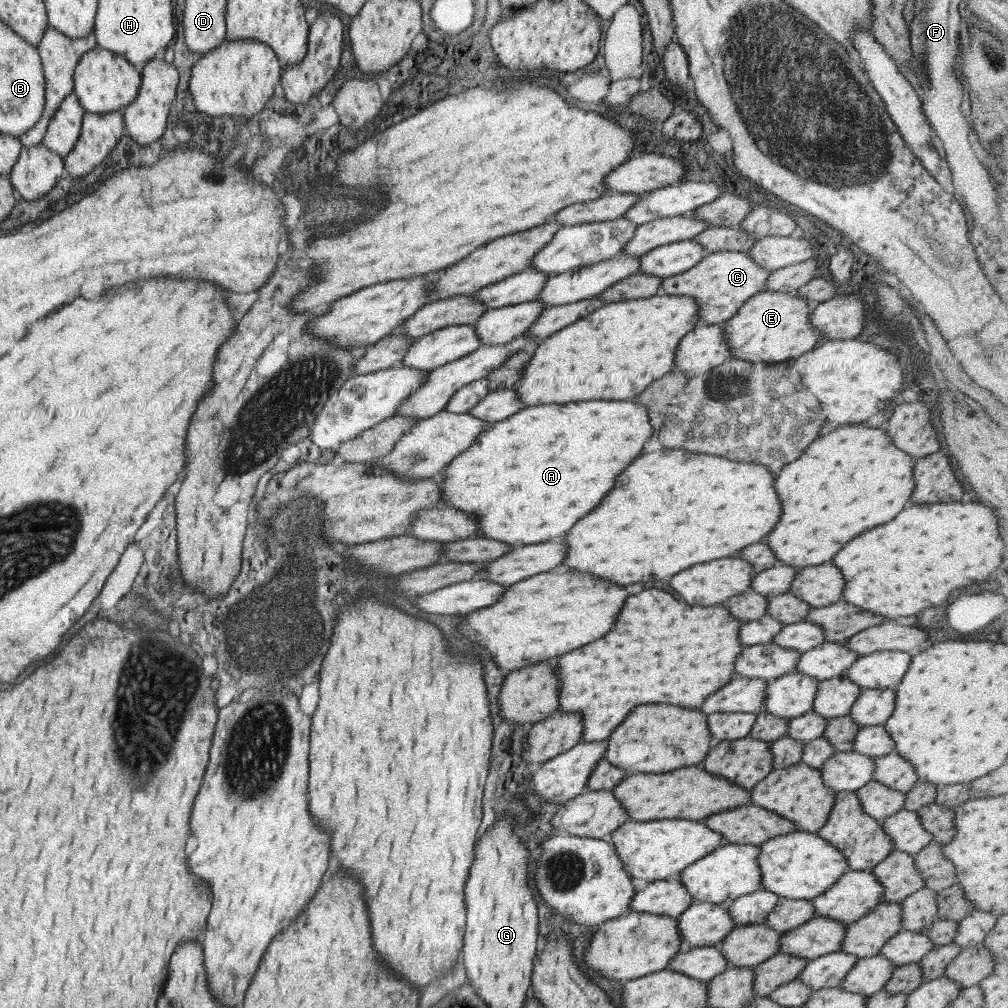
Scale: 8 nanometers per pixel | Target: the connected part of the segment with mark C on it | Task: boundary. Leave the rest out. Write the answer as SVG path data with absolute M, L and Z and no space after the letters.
M718 251L707 253L694 267L676 275L668 275L660 282L659 293L673 296L692 296L697 313L697 324L722 324L755 293L764 288L768 274L757 266L746 253Z

